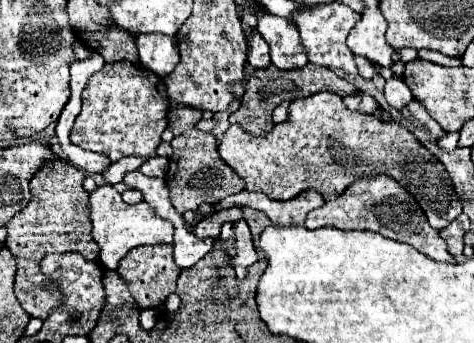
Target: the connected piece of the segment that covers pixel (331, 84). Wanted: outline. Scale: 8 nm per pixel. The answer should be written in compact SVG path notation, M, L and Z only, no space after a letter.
M273 64L263 68L263 70L253 70L253 74L247 80L247 90L241 98L241 106L237 112L233 112L229 116L231 124L241 124L243 128L247 128L249 132L253 132L255 136L263 136L273 128L273 120L271 120L271 112L275 106L279 106L285 100L295 100L295 98L307 98L313 96L321 90L327 92L335 92L341 98L353 94L357 88L353 84L349 84L347 80L343 80L341 76L337 76L331 68L325 66L315 66L315 64L307 64L305 68L299 70L279 70Z

